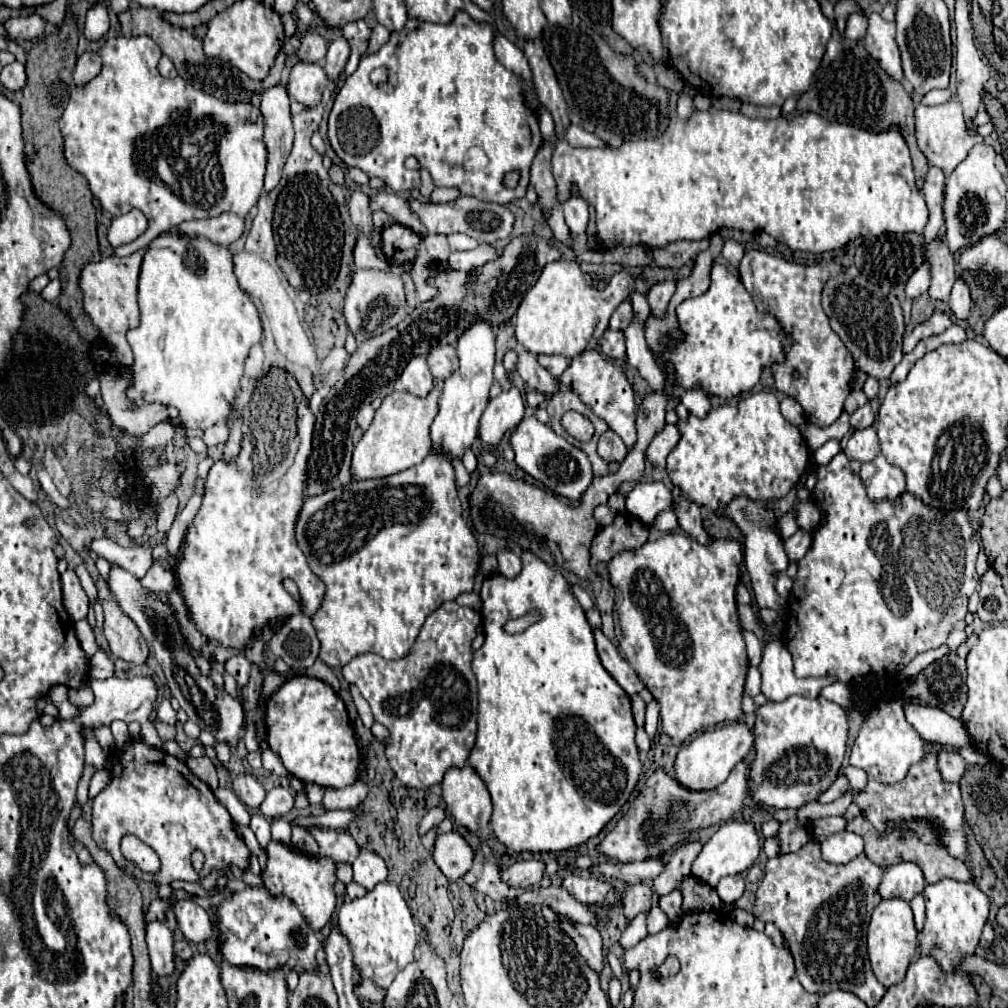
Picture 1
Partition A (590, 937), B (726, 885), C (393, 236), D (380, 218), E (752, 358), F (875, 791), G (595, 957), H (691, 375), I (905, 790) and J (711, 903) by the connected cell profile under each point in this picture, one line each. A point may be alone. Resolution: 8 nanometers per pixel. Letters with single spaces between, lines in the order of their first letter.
A G
B
C
D
E H
F I
J

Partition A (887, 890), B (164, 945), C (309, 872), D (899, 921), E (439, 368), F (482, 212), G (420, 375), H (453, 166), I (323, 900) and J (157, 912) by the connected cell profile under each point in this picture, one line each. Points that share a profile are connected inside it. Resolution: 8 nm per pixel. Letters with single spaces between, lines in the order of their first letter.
A
B
C I
D
E
F
G
H
J

